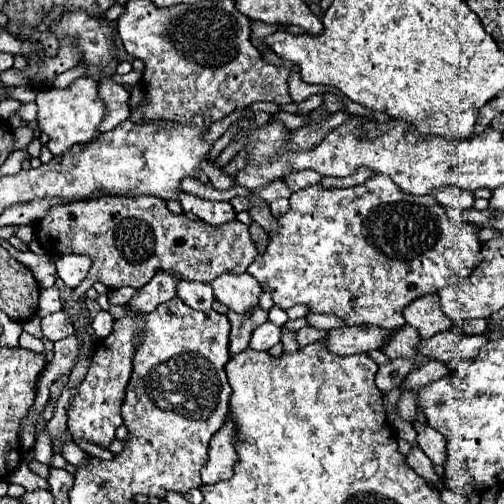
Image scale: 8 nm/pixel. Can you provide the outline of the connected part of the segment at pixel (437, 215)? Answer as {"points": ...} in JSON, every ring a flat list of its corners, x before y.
{"points":[[376,175,366,179,366,183,356,185,356,187,348,187,348,189,322,189,320,185,312,185,306,189,296,191,290,197,290,211,286,215,274,217,276,223,276,233,268,235,268,249,264,255,260,255,250,267,248,273,252,277,258,279,260,287,264,291,268,291,272,295,272,301,276,307,280,309,290,309,294,305,306,305,310,309,310,313,332,313,338,319,342,319,344,325,378,325,382,329,398,329,404,325,404,317,402,317,402,309,412,303,414,299,422,297,422,295,430,295,430,293,438,293,442,287,446,285,456,285,458,281,464,281,474,269,476,265,482,261,480,255,480,247,482,241,478,239,478,231,474,229,474,225,454,225,454,221,450,221,446,217,444,207,432,197,432,195,410,195,410,193,402,193,386,175]]}

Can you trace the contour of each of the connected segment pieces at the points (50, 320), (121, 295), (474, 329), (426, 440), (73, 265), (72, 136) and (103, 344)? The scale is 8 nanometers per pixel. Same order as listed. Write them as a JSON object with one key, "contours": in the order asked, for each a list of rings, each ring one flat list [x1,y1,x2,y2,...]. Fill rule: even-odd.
{"contours":[[[64,311,50,313,50,315,42,317,42,333,50,341,58,341,58,339,64,339,64,337,70,337,70,335,74,335,72,319]],[[120,287,120,289,114,289,112,295,108,297,108,301,110,301,110,305,126,305,126,301,128,301,136,291,138,291,138,289,134,289,134,287],[128,289,130,289,130,295,128,295]],[[486,319,462,321,462,323,460,323,460,329,462,329,462,333,466,333,466,335,480,335,480,333,484,333,484,329,486,329]],[[414,420,414,429,418,431,418,445,420,449,432,459,434,465,444,465,446,463,446,441,442,435,438,435,434,429,430,429,428,424,420,424]],[[62,255,62,257,56,257,54,263,58,269,58,277,70,289,76,289,84,281,90,269,90,259,84,255]],[[80,77,66,89,52,87,48,91,38,93,38,97,36,97,38,125,40,125,40,131,50,137,46,147,50,149,52,155,58,157,58,155,66,153,72,145,78,145,78,143,86,145,86,143,98,139,98,135,100,135,98,127,108,115,106,103,98,95,100,95,98,81,94,81,92,77]],[[130,311,128,317,122,317,114,323,114,331,110,337,96,343,96,351,92,355,92,365,76,387,74,403,68,411,68,431,74,439,84,439,88,443,108,447,116,439,116,429,124,423,120,409,124,403,126,387,132,373,132,351,138,339,138,331,142,329,142,321,136,321,130,315,138,315,138,311]]]}

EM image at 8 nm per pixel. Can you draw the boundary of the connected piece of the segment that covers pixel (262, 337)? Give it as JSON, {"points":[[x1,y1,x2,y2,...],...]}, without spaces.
{"points":[[266,321,264,325,260,325,250,339,250,349,254,351,268,351,270,347,274,347,276,343,280,343,280,327,272,325,270,321]]}

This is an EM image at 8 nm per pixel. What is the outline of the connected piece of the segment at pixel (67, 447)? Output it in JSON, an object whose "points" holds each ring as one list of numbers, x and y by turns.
{"points":[[64,441,60,453,62,453,62,457,64,457,68,463,72,463,72,465,76,465,76,467,86,465,86,459,90,459,88,453,82,451,82,449,78,449,78,445,76,445,74,441]]}

